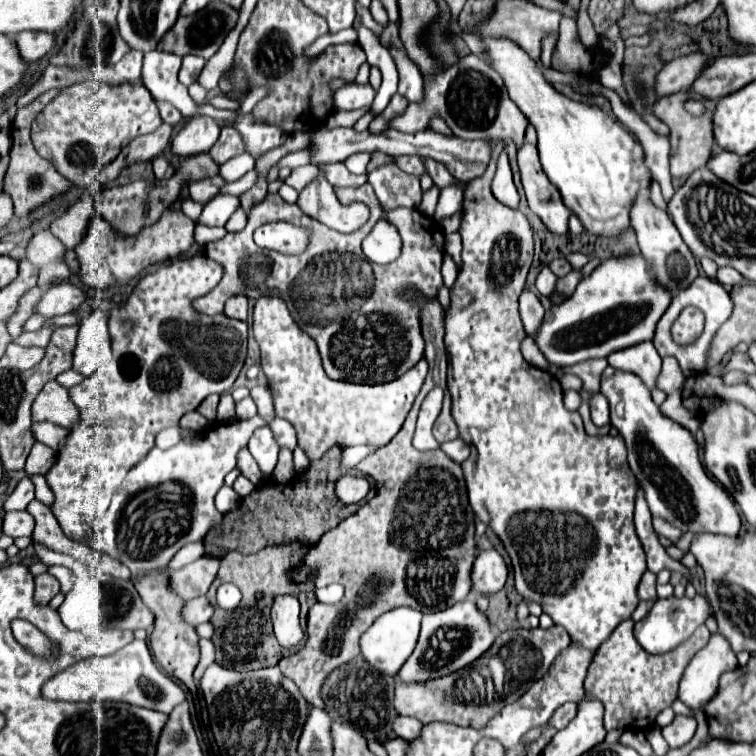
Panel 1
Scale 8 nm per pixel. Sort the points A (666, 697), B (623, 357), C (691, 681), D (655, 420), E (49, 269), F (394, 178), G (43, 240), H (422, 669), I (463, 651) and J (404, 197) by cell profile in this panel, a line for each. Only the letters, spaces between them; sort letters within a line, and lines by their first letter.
A
B
C
D
E G
F J
H I

